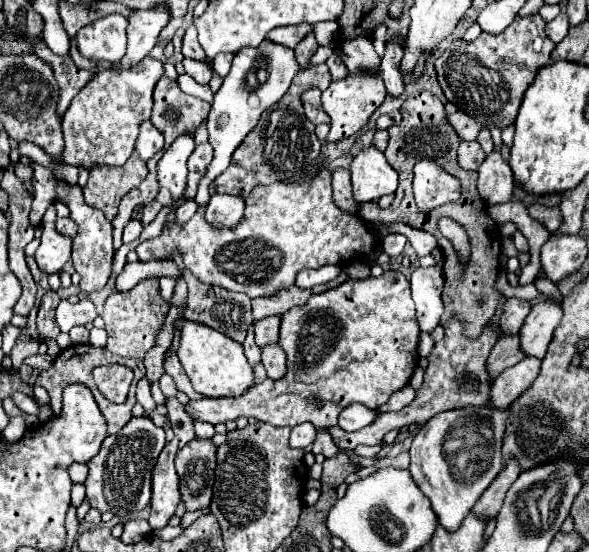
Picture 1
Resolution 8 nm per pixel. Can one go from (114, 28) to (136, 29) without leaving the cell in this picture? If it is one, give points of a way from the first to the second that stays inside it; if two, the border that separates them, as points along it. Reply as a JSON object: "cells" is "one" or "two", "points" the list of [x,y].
{"cells":"two","points":[[114,63],[120,62],[125,57],[126,54],[126,25],[128,24],[127,17]]}

